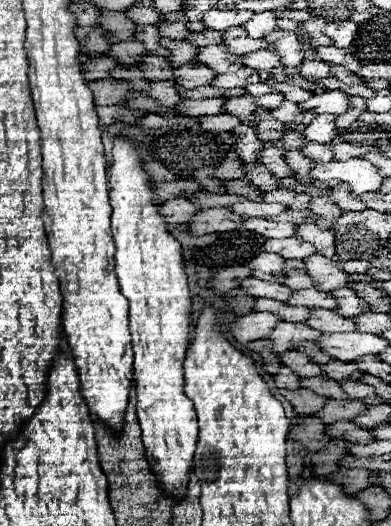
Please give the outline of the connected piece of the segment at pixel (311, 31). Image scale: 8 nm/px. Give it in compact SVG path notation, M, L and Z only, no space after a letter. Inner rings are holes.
M313 17L313 19L305 21L305 25L303 25L305 35L309 37L309 41L311 41L315 47L319 47L319 45L333 45L333 39L329 39L329 37L323 33L325 23L327 23L327 21L321 21L321 17Z

